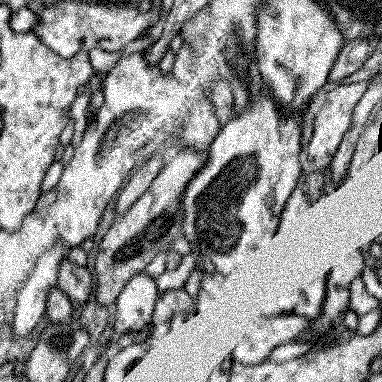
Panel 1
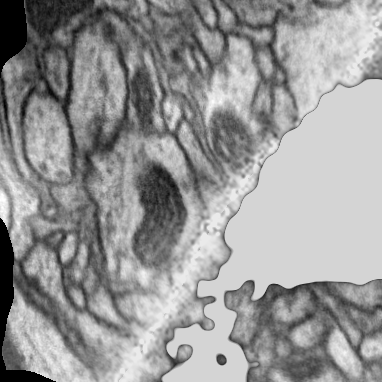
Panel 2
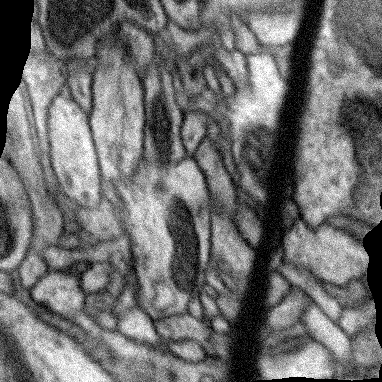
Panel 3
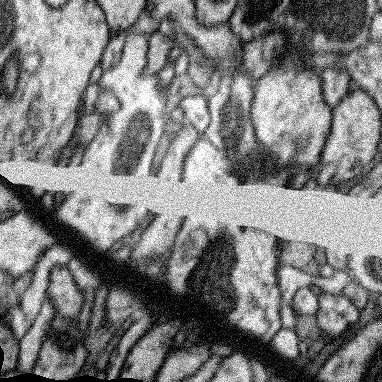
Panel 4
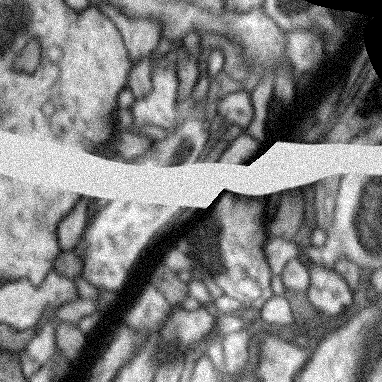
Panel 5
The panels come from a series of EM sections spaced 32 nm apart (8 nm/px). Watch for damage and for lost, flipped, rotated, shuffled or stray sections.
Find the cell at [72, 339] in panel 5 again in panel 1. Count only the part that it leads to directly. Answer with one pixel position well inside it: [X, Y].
[60, 309]

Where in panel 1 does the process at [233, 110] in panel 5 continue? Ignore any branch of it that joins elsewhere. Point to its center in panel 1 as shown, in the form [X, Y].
[224, 104]

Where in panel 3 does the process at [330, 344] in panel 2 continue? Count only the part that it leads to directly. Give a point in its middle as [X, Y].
[326, 333]

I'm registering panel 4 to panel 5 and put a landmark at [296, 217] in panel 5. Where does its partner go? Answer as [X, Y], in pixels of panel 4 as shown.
[306, 252]

